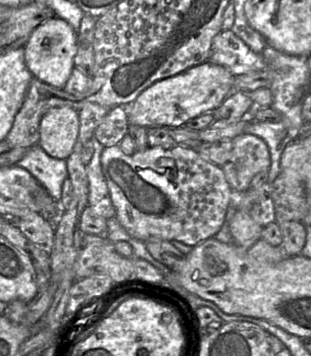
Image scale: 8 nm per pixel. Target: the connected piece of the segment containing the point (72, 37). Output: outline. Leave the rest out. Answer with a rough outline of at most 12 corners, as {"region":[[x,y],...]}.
{"region":[[63,19],[40,24],[24,45],[32,75],[63,89],[77,34]]}

